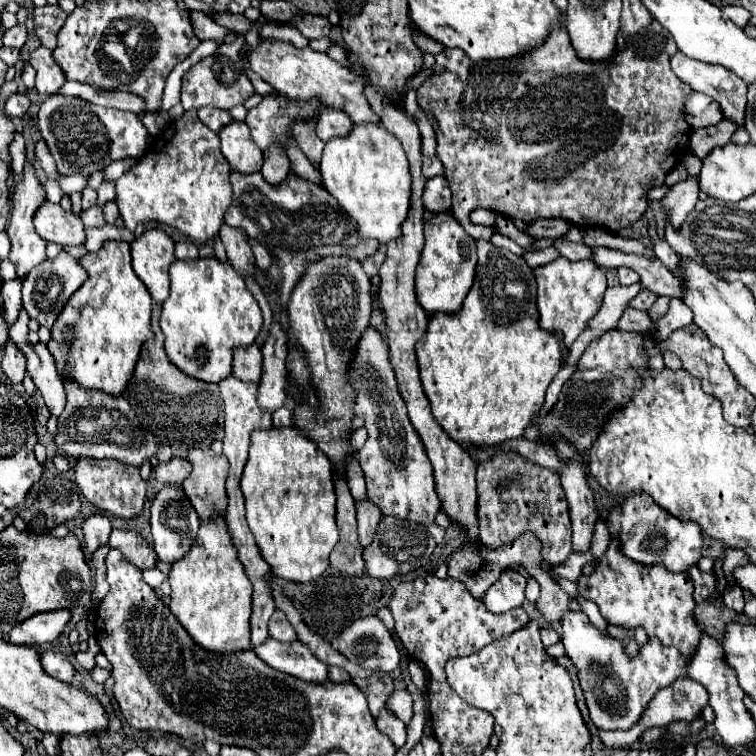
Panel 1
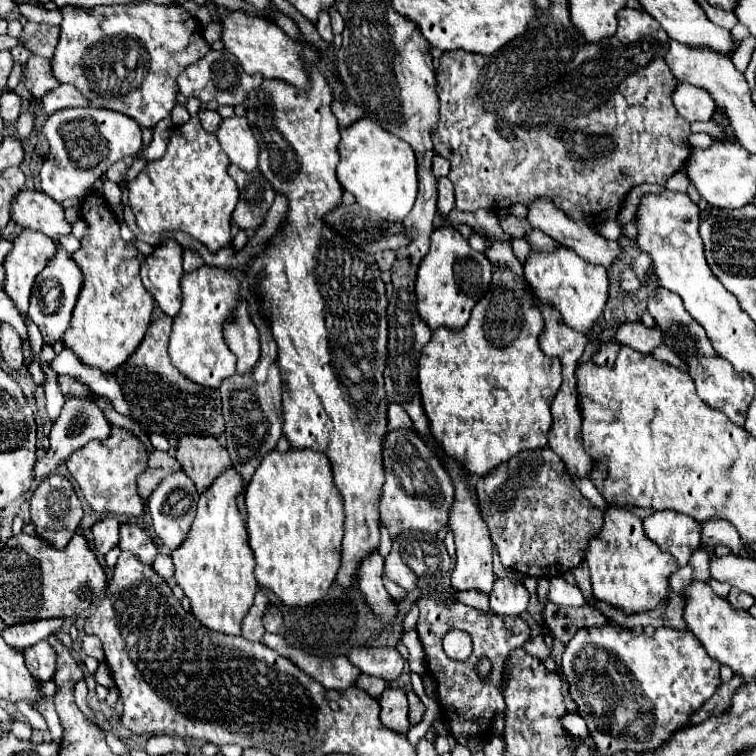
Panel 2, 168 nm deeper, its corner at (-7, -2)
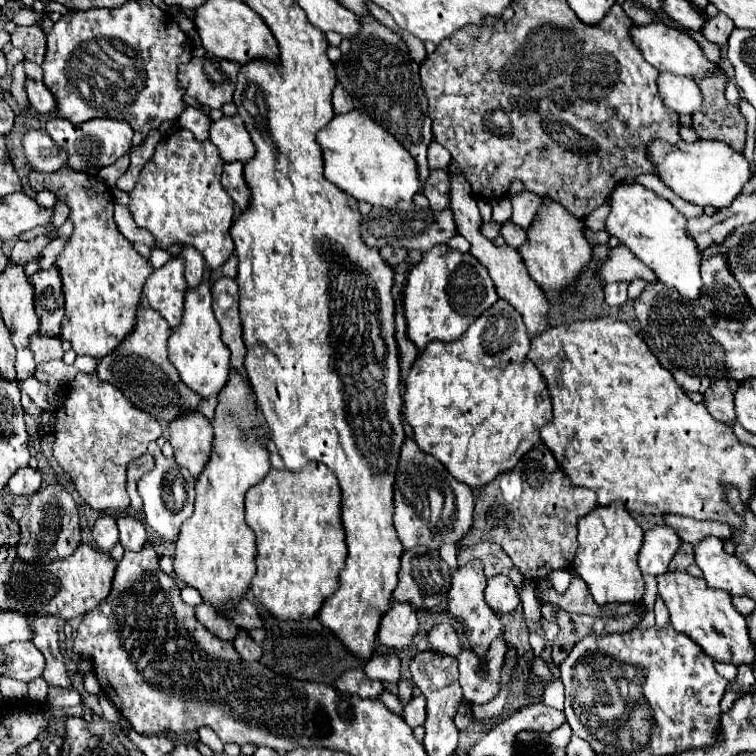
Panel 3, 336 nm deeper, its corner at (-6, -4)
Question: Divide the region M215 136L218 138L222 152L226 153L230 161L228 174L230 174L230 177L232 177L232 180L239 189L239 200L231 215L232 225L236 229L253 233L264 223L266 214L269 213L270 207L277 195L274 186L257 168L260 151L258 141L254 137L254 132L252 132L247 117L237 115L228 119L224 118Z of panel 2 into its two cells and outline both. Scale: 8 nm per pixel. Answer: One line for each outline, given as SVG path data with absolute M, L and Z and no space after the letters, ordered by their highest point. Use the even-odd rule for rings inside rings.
M245 116L224 118L215 134L230 164L242 171L254 171L259 163L259 145Z
M230 164L228 174L239 189L239 200L231 215L232 225L253 233L264 223L277 192L258 168L242 171Z

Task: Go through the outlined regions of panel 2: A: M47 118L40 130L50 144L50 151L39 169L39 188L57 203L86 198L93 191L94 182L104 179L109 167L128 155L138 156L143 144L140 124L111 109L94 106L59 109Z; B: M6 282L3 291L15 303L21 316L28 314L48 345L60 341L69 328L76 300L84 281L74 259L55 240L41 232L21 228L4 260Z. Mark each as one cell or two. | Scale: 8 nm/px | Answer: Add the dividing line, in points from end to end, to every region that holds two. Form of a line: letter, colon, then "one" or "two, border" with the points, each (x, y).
A: one
B: two, border (58, 245), (53, 257), (35, 276), (28, 300), (27, 313)

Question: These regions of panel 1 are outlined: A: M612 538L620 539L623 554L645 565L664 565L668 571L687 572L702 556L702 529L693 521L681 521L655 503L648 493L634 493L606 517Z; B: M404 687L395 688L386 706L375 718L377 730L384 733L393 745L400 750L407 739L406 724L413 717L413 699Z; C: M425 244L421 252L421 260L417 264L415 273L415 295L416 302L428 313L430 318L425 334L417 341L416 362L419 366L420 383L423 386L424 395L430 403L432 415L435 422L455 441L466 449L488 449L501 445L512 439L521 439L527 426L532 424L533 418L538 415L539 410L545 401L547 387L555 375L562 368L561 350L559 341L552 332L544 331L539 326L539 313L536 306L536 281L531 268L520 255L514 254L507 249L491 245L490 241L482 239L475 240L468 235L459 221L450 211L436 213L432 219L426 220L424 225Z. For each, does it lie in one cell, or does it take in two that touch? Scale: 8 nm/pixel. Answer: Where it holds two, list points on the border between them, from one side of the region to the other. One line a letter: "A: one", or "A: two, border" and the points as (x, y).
A: one
B: two, border (385, 706), (388, 706), (405, 724)
C: two, border (476, 241), (477, 262), (474, 278), (462, 304), (454, 313), (431, 313), (429, 315)

